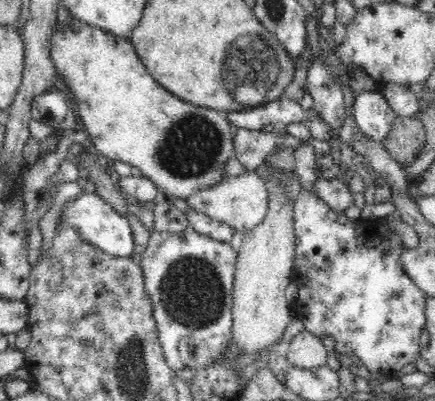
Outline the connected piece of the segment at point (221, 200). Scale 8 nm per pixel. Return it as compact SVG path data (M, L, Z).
M246 171L238 177L225 177L216 186L198 191L192 198L186 199L186 202L195 211L208 215L208 218L229 225L234 232L246 234L267 217L269 189L265 179L256 171Z

